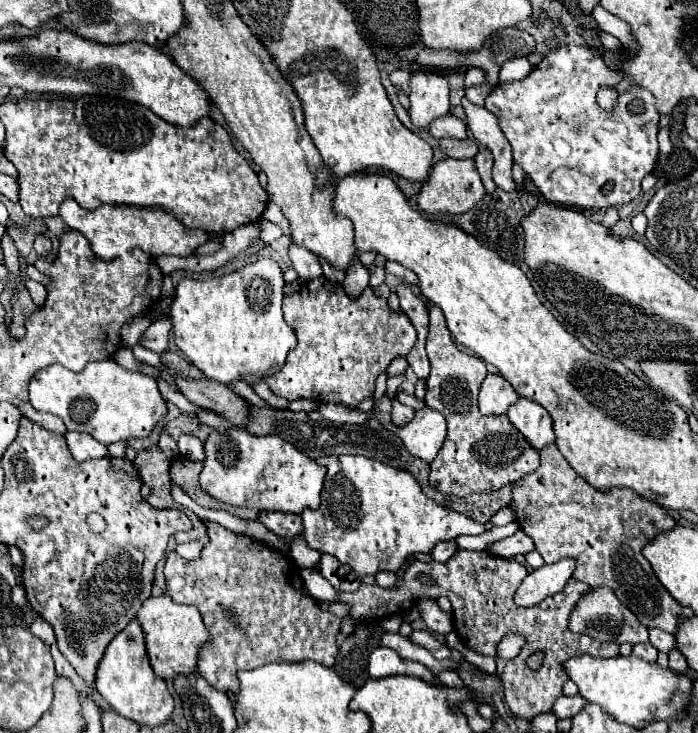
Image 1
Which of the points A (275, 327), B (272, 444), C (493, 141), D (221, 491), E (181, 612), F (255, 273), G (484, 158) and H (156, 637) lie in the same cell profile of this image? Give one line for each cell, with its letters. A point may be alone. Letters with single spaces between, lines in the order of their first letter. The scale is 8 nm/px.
A F
B D
C
E H
G

